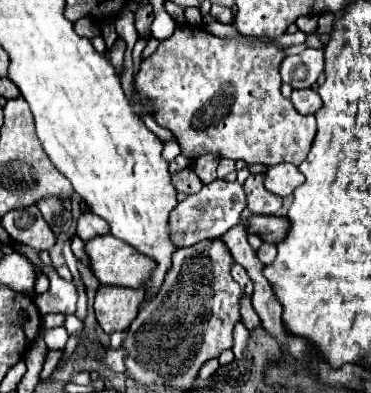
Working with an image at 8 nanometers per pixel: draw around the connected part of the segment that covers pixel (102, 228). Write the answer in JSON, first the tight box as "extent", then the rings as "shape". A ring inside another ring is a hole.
{"extent":[76,211,108,243],"shape":[[[82,211],[76,227],[76,235],[86,243],[88,239],[94,239],[98,235],[108,235],[108,223],[100,219],[98,215],[92,215],[90,211]]]}

